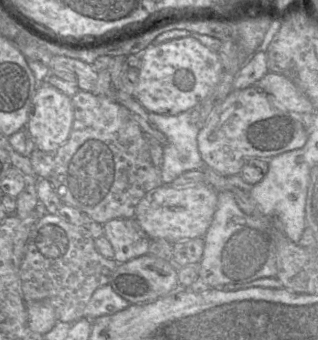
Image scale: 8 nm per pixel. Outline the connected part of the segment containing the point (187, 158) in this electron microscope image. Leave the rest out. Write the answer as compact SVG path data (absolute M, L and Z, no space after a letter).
M189 110L172 116L149 112L148 117L168 140L163 146L163 184L171 184L184 172L205 167L197 143L200 128L190 122Z

